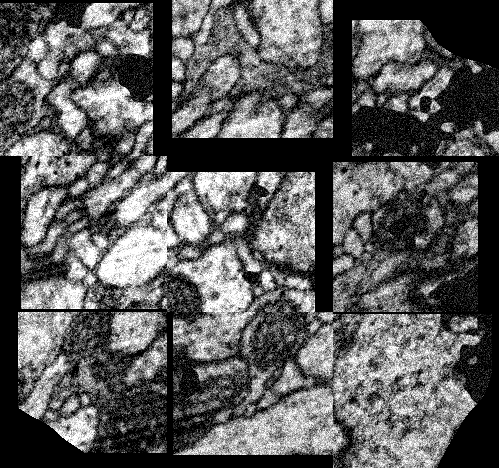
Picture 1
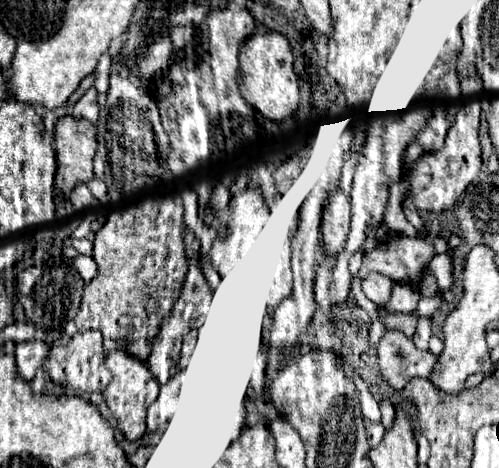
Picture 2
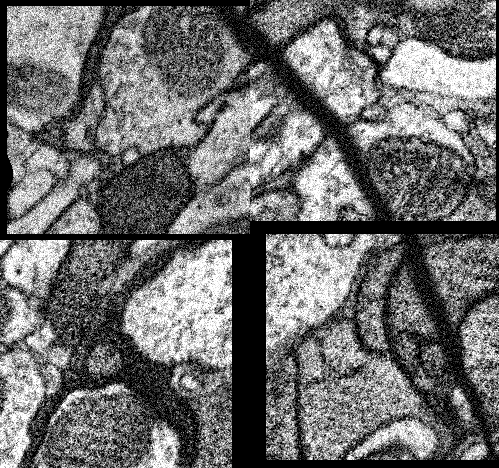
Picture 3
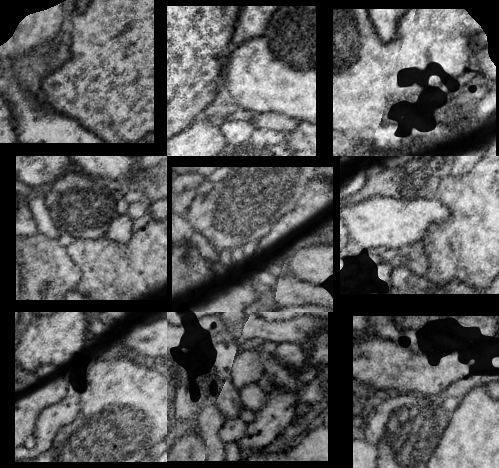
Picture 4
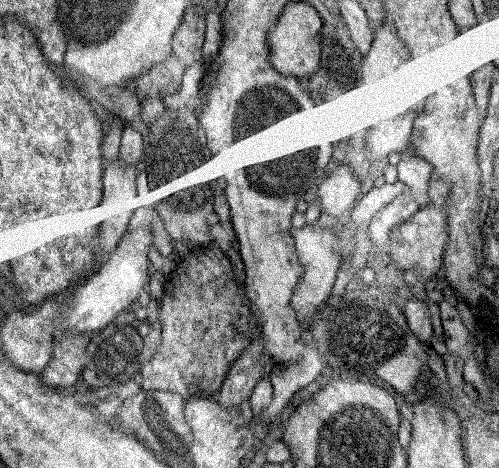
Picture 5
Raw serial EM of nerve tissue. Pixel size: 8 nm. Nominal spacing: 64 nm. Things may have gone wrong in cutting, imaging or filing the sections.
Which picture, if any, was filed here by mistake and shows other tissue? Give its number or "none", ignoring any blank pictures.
3

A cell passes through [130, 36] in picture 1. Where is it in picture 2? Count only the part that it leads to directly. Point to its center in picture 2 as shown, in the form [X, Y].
[407, 323]

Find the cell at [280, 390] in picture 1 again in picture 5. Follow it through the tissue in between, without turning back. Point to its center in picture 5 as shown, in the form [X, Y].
[132, 148]

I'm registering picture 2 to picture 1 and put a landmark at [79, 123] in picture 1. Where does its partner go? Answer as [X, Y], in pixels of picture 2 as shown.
[422, 227]

